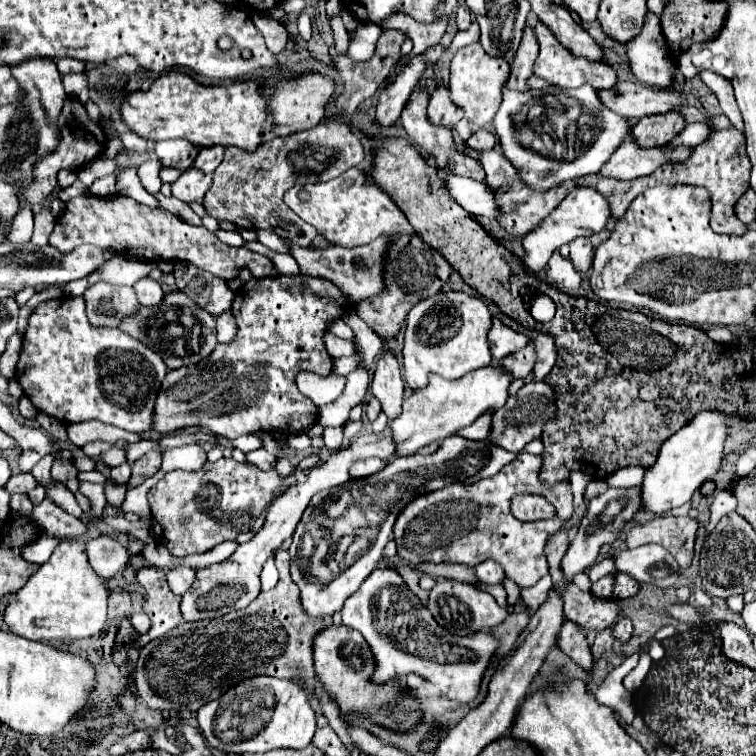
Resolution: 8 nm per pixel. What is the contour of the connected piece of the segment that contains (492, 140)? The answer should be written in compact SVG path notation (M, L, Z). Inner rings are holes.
M478 129L468 141L466 141L466 147L474 149L474 151L480 151L480 149L492 149L496 145L496 137L494 133L486 131L486 129Z

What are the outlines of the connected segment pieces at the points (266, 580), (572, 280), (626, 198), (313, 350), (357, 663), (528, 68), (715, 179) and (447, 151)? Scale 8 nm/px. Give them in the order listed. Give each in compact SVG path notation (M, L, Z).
M272 557L265 562L261 571L260 579L262 591L268 591L269 589L272 589L274 585L276 585L276 581L279 579L279 574Z
M554 253L554 255L550 257L550 261L548 261L548 265L546 265L544 271L546 271L546 275L548 275L552 281L560 283L566 291L574 291L574 289L578 289L580 283L582 283L582 277L576 273L576 269L574 269L574 265L570 263L570 259L568 259L568 257L562 257L560 253Z
M596 173L596 175L578 179L576 185L594 187L596 191L600 191L610 205L612 219L618 221L624 215L624 211L628 209L628 205L632 203L632 199L636 199L640 193L646 191L646 177L632 179L632 181L620 181L620 179L608 179L608 177L602 177L600 173Z
M306 275L250 279L236 291L232 303L232 315L238 323L234 341L228 345L220 343L212 355L198 365L180 367L166 373L152 415L152 431L168 435L180 431L182 427L200 425L216 435L236 439L238 435L246 435L256 429L282 431L288 435L310 429L312 423L316 423L318 411L314 403L298 391L296 373L312 371L322 377L332 373L332 357L328 355L322 337L326 333L326 321L342 317L342 305L352 303L326 279L314 279Z
M332 625L318 633L314 645L314 667L320 683L328 691L330 699L338 705L342 715L360 713L370 719L374 725L396 729L400 733L412 731L422 721L422 711L418 699L408 693L402 681L388 681L384 685L376 685L370 681L370 675L376 669L376 661L372 657L370 645L362 637L360 631L354 631L344 625Z
M526 25L524 33L522 33L522 43L512 61L512 71L510 71L510 79L508 79L510 89L526 91L526 81L532 75L536 57L538 57L538 39L534 33L534 27Z
M682 105L680 115L684 117L686 123L702 121L712 127L708 139L694 147L692 155L688 161L682 163L664 163L656 173L650 175L650 183L688 183L688 185L700 185L706 187L710 197L712 197L712 229L716 233L726 233L726 235L744 235L748 227L736 217L734 205L736 201L748 191L750 187L751 163L746 155L744 147L744 133L734 129L730 121L720 115L720 117L704 117L696 107L692 105Z
M420 89L420 91L412 93L412 97L410 97L410 101L408 101L408 105L406 105L404 113L402 113L402 125L404 125L404 129L406 129L408 137L410 137L410 141L416 143L416 145L420 145L420 147L424 147L424 149L428 151L428 155L434 159L438 171L456 173L456 175L466 175L466 177L472 177L472 179L476 179L476 181L484 181L486 173L484 173L482 165L480 165L476 159L466 157L466 153L456 147L454 137L452 137L452 131L450 131L448 127L436 129L434 125L428 125L428 119L424 117L426 105L428 105L428 93L426 93L424 89Z

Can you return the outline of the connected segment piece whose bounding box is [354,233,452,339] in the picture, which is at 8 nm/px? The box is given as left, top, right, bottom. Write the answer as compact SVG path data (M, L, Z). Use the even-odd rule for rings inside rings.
M416 233L400 235L388 249L386 279L384 279L388 285L388 293L382 293L380 297L370 297L360 305L354 305L354 309L368 323L368 327L372 327L374 333L386 339L394 339L400 325L406 321L408 311L422 299L436 295L440 287L448 281L450 273L452 273L450 263L436 249L424 243Z

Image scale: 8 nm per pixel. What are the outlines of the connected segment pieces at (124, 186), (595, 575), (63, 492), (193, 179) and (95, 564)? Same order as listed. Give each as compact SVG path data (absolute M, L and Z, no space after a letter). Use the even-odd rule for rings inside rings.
M128 167L128 169L122 169L118 173L118 179L116 179L116 193L124 193L140 203L146 203L150 207L158 207L158 199L154 199L152 195L146 193L146 189L142 187L138 175L136 175L136 169L134 167Z
M606 557L604 561L592 565L592 569L588 571L588 577L590 577L592 583L596 583L598 579L602 579L604 575L608 575L608 573L612 573L612 571L614 571L614 569L612 569L612 561L610 561L610 557Z
M52 485L52 487L46 487L46 495L50 497L50 499L54 499L62 509L66 509L70 515L74 515L74 517L80 517L82 515L82 509L80 509L80 505L76 503L76 499L74 499L74 493L72 491L68 491L64 485Z
M192 167L182 171L182 175L172 183L172 195L182 199L184 203L192 203L192 201L202 203L204 191L210 189L210 183L212 183L212 175L206 175L196 167Z
M98 537L86 541L86 553L92 561L92 569L106 581L122 571L128 563L126 547L112 537Z

